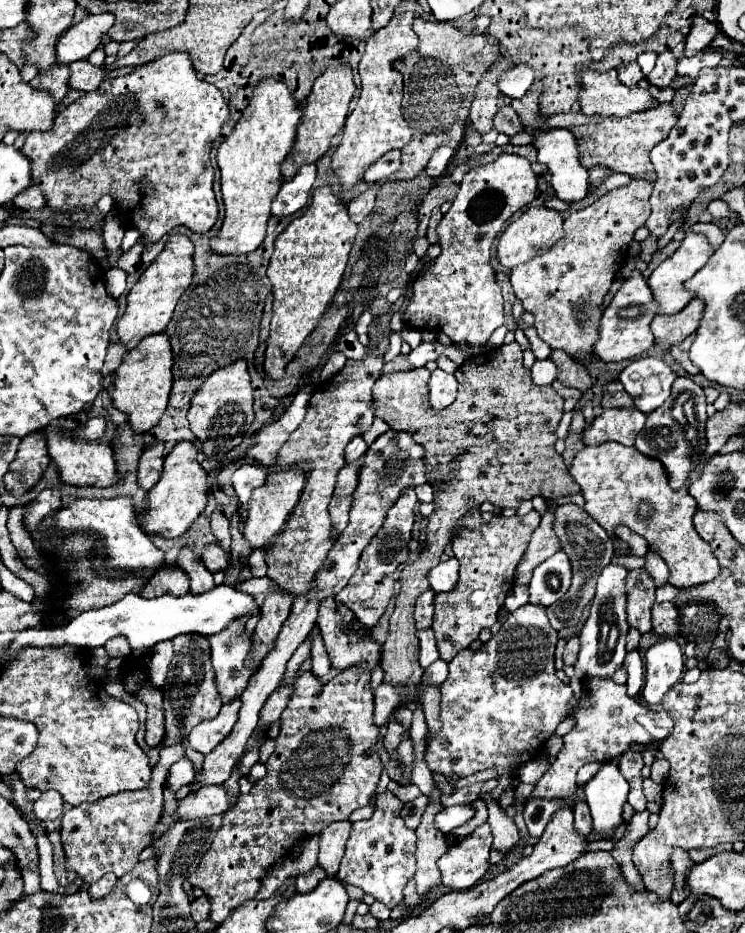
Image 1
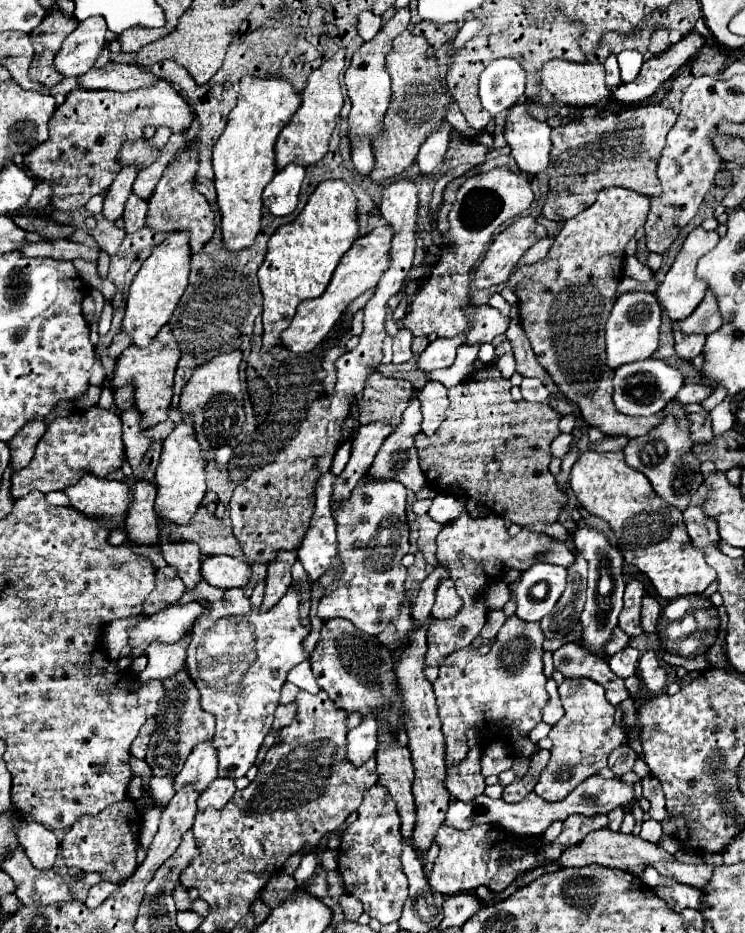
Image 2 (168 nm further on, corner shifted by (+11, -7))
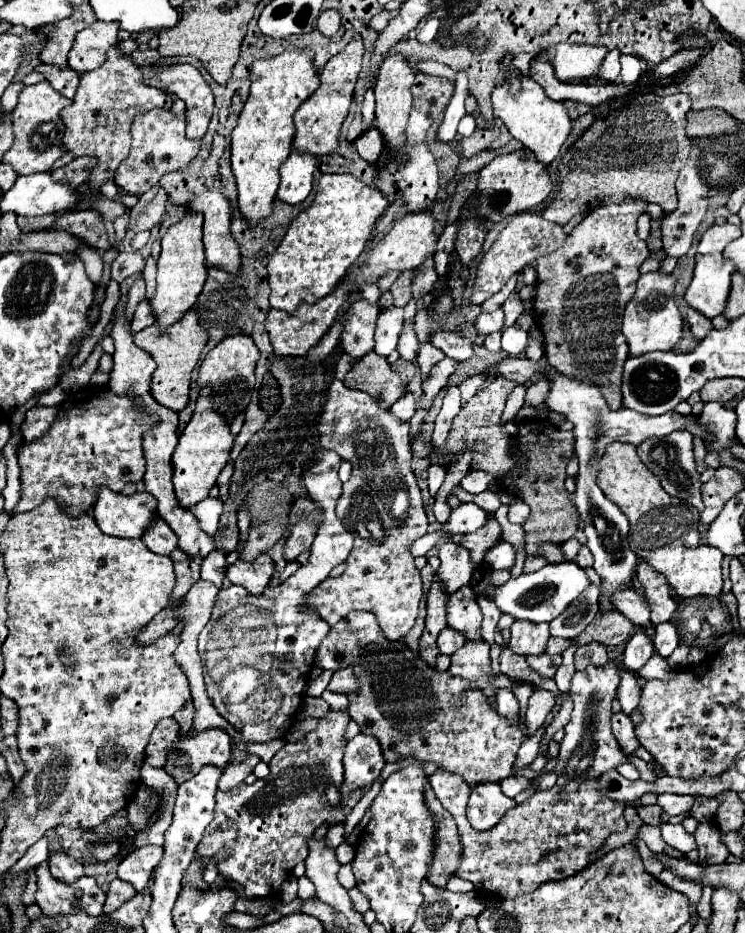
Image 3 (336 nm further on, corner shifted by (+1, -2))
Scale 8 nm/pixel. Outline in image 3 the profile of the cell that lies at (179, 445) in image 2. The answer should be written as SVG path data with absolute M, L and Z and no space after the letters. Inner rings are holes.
M201 389L195 413L183 433L179 435L179 443L173 453L173 485L175 485L175 495L181 507L189 509L209 497L211 487L217 481L217 475L223 471L223 467L229 461L229 451L233 447L233 437L229 433L229 425L215 415L215 409L211 407L211 389Z

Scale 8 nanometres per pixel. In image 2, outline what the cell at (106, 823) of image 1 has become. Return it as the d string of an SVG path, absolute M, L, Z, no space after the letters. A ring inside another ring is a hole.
M129 798L103 810L99 816L81 818L61 842L61 854L65 858L65 864L75 866L83 872L101 872L109 882L121 882L123 878L131 876L137 868L135 848L141 828L139 824L141 818L137 814L135 802Z

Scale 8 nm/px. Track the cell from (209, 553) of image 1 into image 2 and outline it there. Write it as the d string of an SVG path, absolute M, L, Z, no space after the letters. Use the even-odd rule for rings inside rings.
M207 556L201 562L201 576L217 588L243 588L249 584L251 566L233 556Z

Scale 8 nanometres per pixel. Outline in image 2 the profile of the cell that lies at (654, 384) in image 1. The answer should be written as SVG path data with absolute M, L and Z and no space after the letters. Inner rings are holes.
M703 352L699 356L695 356L685 368L677 370L669 364L665 364L663 360L657 358L645 358L645 360L635 360L633 364L625 364L621 368L615 370L615 378L613 378L613 402L617 406L617 410L621 410L621 414L627 416L651 416L657 414L665 408L665 404L669 404L671 400L675 400L677 392L681 390L681 386L685 384L689 372L691 376L697 376L703 372Z

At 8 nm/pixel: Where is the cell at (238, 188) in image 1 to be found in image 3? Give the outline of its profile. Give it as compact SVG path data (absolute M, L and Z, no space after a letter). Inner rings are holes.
M293 51L273 59L259 59L251 67L251 93L231 133L231 169L237 179L237 203L243 219L251 227L273 211L279 167L293 149L293 113L317 87L319 75L313 67L313 51Z

